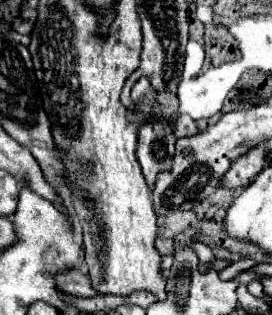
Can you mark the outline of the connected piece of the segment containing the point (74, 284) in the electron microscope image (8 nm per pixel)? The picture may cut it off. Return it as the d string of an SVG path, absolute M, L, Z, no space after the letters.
M70 270L66 274L58 274L58 290L72 294L72 296L96 296L96 290L92 290L92 280L88 278L86 272Z

